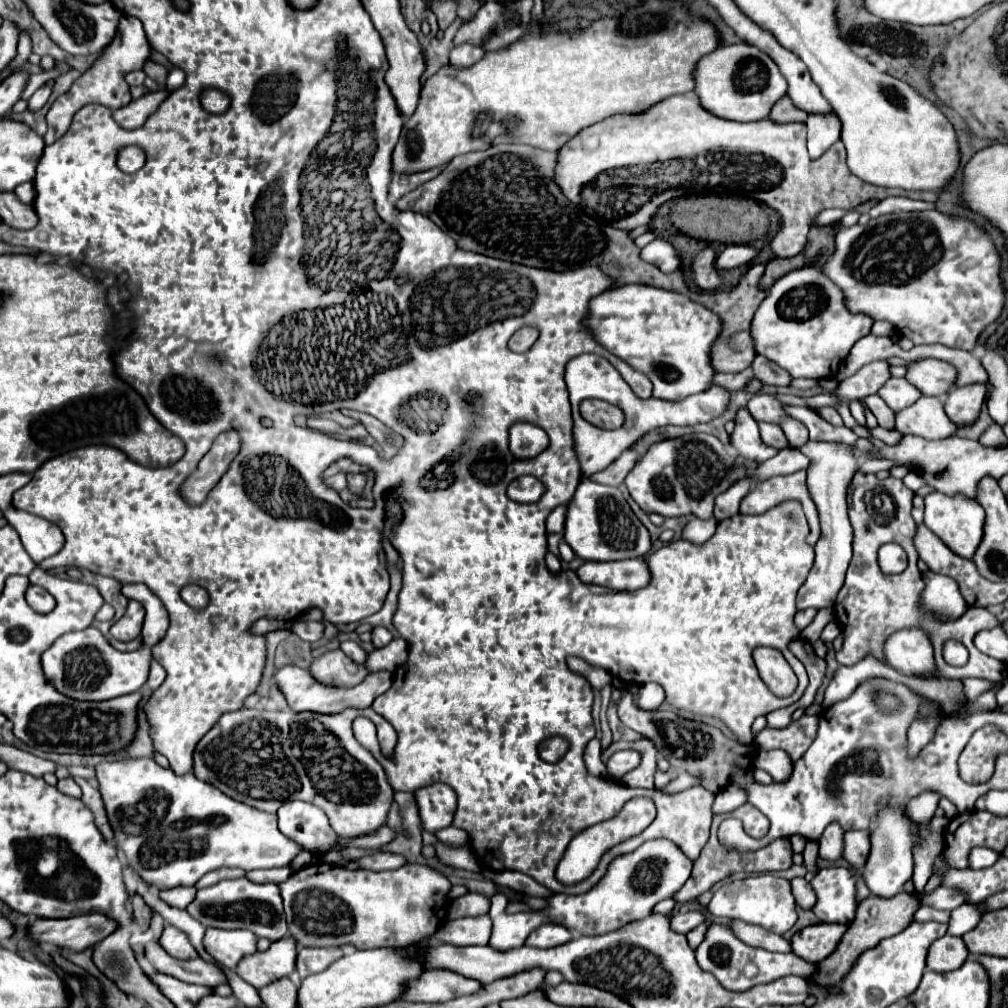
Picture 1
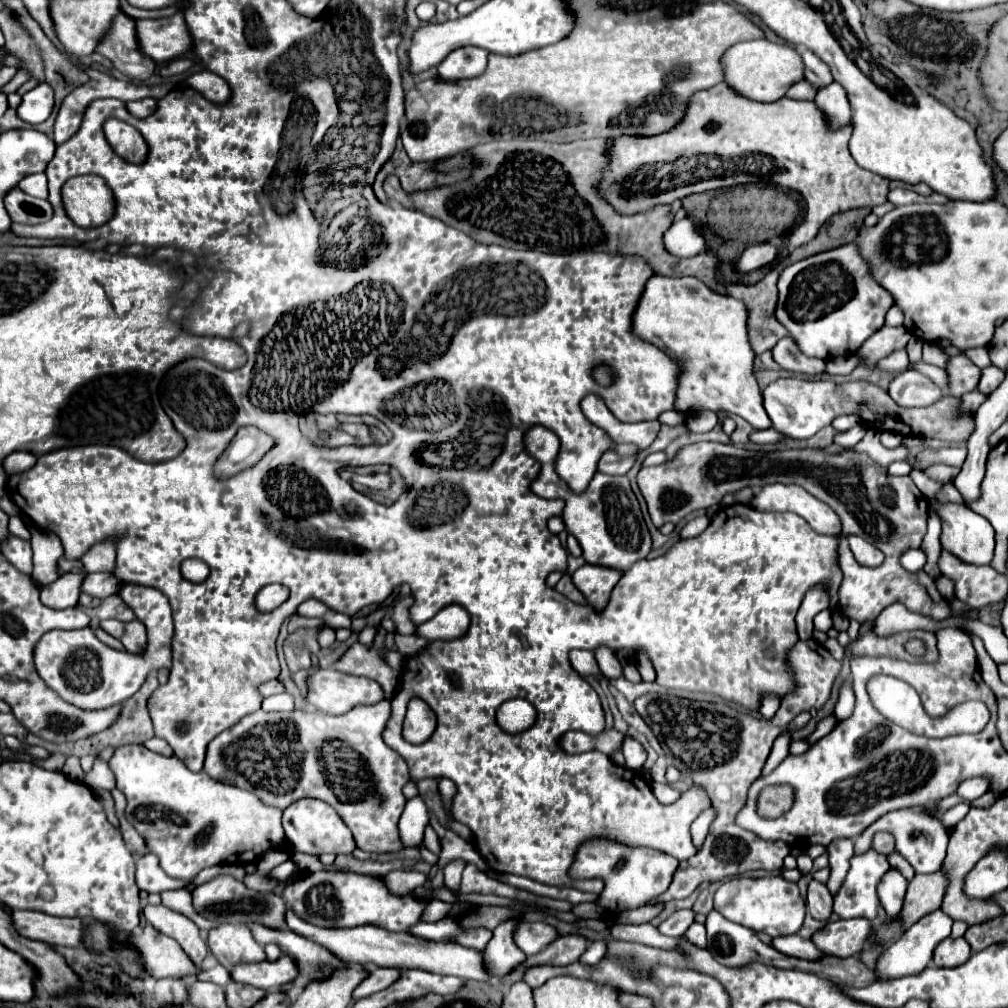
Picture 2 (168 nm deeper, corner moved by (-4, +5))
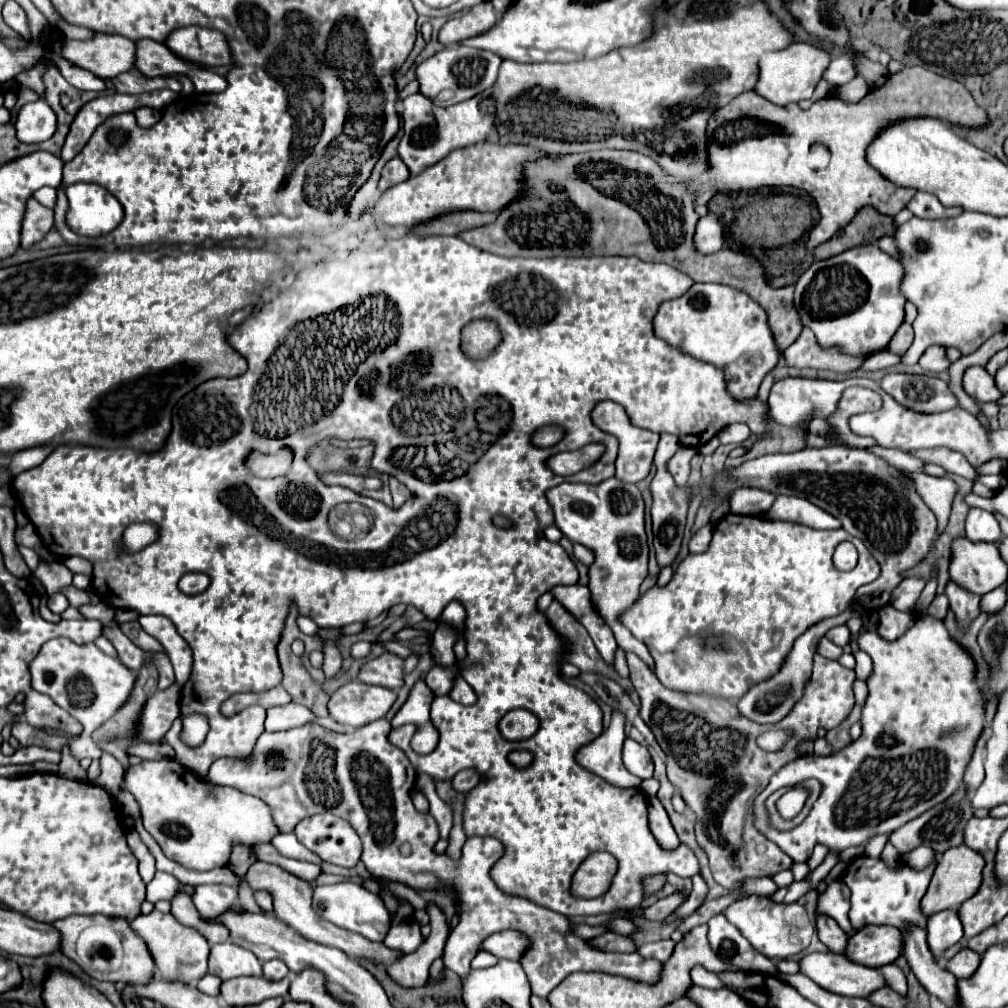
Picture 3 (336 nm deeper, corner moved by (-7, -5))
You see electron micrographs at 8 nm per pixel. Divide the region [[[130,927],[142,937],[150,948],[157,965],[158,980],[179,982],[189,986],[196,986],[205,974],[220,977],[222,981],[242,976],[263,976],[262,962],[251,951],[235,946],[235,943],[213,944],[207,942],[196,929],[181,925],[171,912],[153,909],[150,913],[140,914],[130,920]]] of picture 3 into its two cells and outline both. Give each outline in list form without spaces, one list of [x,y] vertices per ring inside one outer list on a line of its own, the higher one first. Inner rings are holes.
[[[155,908],[148,915],[138,915],[136,919],[130,920],[129,924],[139,937],[144,939],[154,955],[158,980],[196,986],[204,975],[208,974],[210,943],[196,929],[181,925],[171,912]]]
[[[235,943],[213,944],[208,958],[208,974],[222,981],[242,976],[263,976],[262,962],[251,951],[235,946]]]

